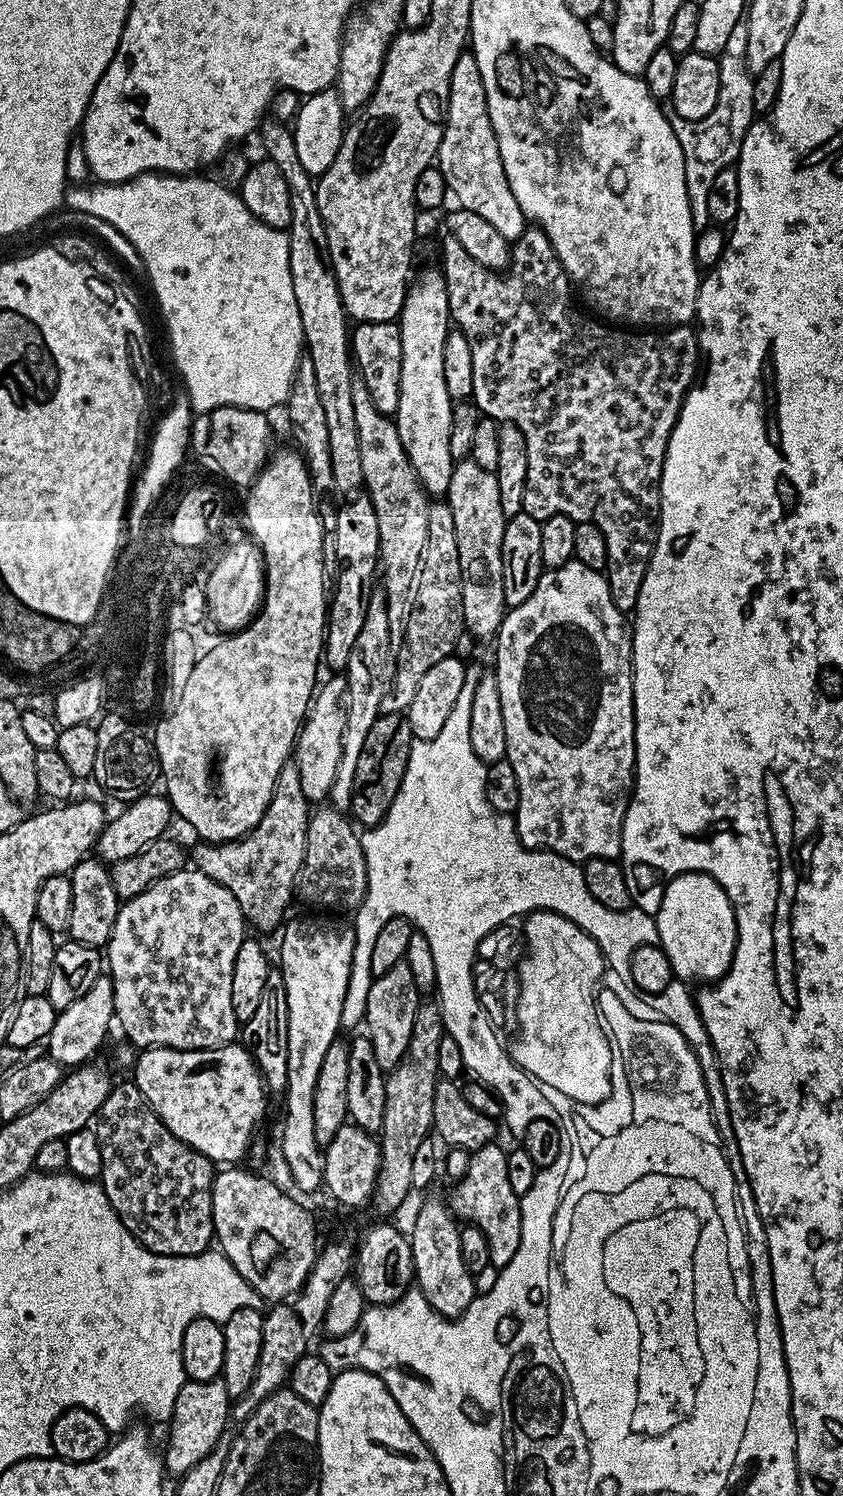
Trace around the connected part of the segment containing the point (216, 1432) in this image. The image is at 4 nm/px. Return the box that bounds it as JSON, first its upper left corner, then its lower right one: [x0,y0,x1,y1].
[162,1378,230,1477]

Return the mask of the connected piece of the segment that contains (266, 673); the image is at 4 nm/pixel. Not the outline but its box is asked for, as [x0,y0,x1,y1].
[154,450,326,844]

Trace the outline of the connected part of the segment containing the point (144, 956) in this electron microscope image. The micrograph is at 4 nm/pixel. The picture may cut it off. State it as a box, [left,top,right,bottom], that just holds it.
[106,870,246,1049]

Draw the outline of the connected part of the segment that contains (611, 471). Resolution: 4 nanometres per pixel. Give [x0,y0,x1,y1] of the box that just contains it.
[439,226,701,614]

